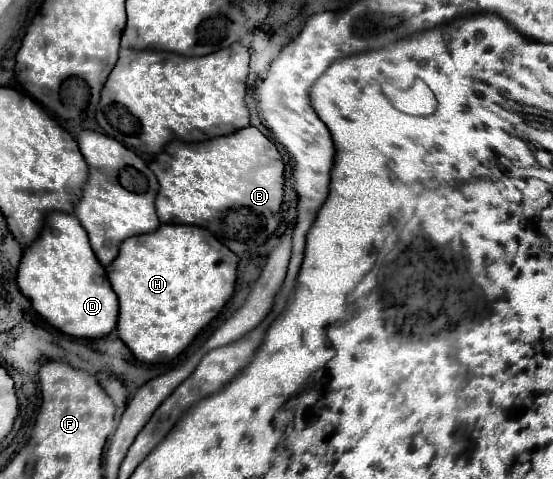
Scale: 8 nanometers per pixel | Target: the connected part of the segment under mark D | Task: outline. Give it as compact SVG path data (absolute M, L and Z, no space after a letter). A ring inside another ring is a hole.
M62 212L48 214L42 234L38 236L36 242L32 242L26 248L26 252L22 256L22 262L18 268L18 286L20 286L22 294L30 298L32 308L44 320L48 320L54 328L58 328L60 332L64 332L68 336L96 340L96 338L108 336L116 328L118 298L116 298L116 294L114 294L114 290L106 278L106 270L96 260L96 256L88 244L86 230L80 226L76 216L62 214Z

